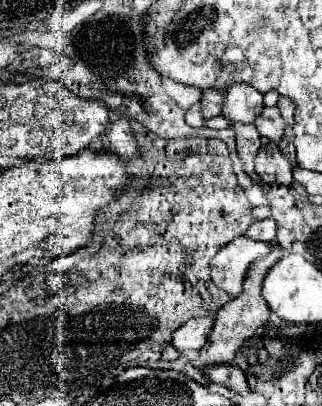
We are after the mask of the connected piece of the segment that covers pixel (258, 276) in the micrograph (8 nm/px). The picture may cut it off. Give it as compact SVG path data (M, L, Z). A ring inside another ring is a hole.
M273 248L273 252L269 256L265 256L265 260L255 260L253 262L253 268L249 268L247 272L247 278L245 278L245 284L243 284L243 292L235 298L231 298L223 308L221 312L217 312L217 318L215 318L215 324L213 324L213 330L207 338L207 344L199 350L199 358L193 362L193 366L201 372L207 372L209 366L217 366L217 364L229 364L235 354L239 352L239 348L243 344L247 344L249 338L255 338L257 332L263 328L263 324L269 320L271 316L271 310L269 310L269 304L265 302L265 298L261 296L261 286L263 286L263 280L269 272L269 268L283 256L281 248Z

